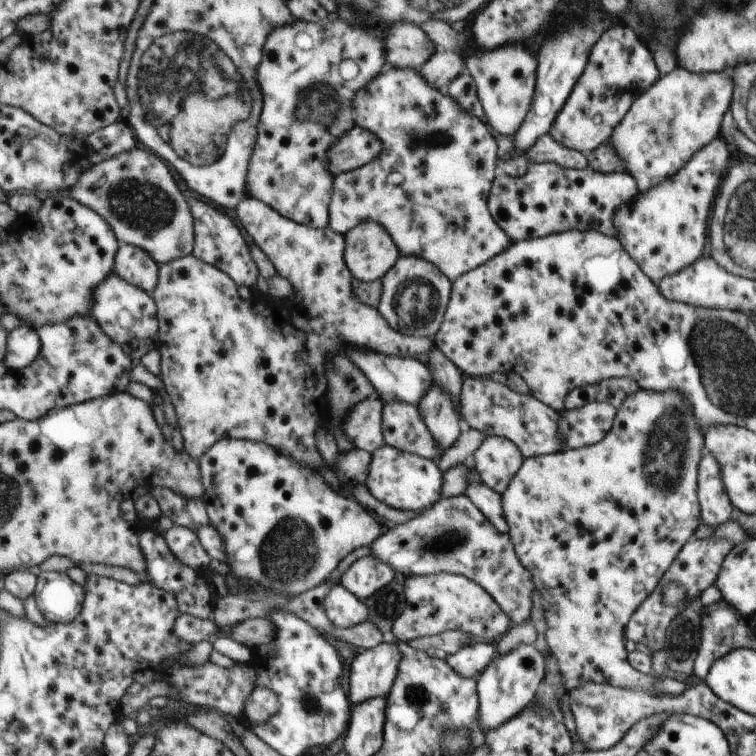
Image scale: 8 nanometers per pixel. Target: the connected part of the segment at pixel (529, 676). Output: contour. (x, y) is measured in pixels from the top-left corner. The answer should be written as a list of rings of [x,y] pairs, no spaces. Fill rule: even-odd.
[[[520,645],[508,653],[494,656],[478,677],[479,722],[484,731],[499,728],[522,713],[534,700],[536,688],[544,678],[542,654],[533,645]]]

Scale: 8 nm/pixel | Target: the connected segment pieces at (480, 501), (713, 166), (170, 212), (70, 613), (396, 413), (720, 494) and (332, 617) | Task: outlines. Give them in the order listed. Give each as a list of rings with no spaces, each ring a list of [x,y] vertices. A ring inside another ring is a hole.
[[[470,483],[464,495],[483,512],[492,524],[506,529],[501,508],[501,494],[487,488],[483,483]]]
[[[719,136],[716,142],[700,150],[675,177],[638,194],[615,215],[618,239],[628,255],[648,270],[648,278],[656,278],[656,282],[660,283],[665,277],[699,260],[706,242],[706,218],[712,200],[716,200],[722,186],[722,178],[730,168],[728,160],[730,154]]]
[[[142,145],[93,167],[69,194],[99,212],[115,228],[120,242],[144,248],[159,265],[195,253],[195,217],[172,168]]]
[[[41,572],[39,589],[35,593],[38,605],[52,623],[72,623],[83,612],[87,590],[68,573]]]
[[[386,403],[382,420],[387,445],[424,459],[438,461],[441,458],[441,448],[431,436],[416,405]]]
[[[704,452],[698,470],[698,498],[701,522],[710,530],[725,524],[735,513],[721,474],[717,461]]]
[[[339,583],[326,594],[323,608],[332,624],[344,629],[365,622],[368,617],[368,610],[363,602]]]

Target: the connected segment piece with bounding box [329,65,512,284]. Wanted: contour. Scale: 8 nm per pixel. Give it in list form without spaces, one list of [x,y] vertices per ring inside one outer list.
[[[386,65],[382,73],[374,81],[370,82],[366,88],[362,88],[360,92],[355,94],[352,108],[354,108],[355,127],[378,135],[380,140],[382,140],[384,150],[388,150],[388,152],[382,152],[384,156],[376,157],[375,160],[358,169],[334,176],[334,193],[331,194],[329,208],[331,230],[334,230],[337,234],[346,235],[352,228],[363,221],[379,223],[390,232],[391,238],[395,240],[396,247],[399,248],[402,256],[413,255],[414,257],[424,258],[427,262],[438,267],[451,280],[452,284],[458,278],[463,277],[465,273],[479,268],[486,262],[491,261],[492,258],[499,257],[501,253],[508,250],[512,242],[503,228],[495,222],[488,208],[491,190],[494,187],[494,181],[498,173],[499,154],[498,140],[490,130],[490,127],[484,122],[484,119],[467,113],[462,104],[456,103],[456,100],[446,94],[446,92],[431,86],[426,78],[419,74],[418,70],[411,67],[394,67],[389,65]]]

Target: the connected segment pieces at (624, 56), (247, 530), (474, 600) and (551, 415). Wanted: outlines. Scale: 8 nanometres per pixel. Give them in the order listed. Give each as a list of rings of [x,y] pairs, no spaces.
[[[614,26],[612,30],[608,30],[608,34],[604,32],[599,41],[596,42],[596,46],[592,48],[586,72],[579,79],[571,97],[558,115],[550,135],[556,142],[568,149],[579,151],[582,154],[589,154],[609,140],[609,135],[622,121],[622,118],[633,104],[634,98],[644,93],[644,90],[647,90],[655,81],[658,81],[658,78],[660,76],[658,76],[658,68],[653,60],[651,50],[642,43],[642,40],[639,40],[637,35],[634,35],[630,28]]]
[[[226,438],[218,442],[200,461],[203,470],[203,482],[206,484],[207,492],[203,500],[207,503],[209,516],[213,525],[223,535],[227,545],[227,554],[229,556],[230,574],[240,579],[247,579],[251,584],[258,582],[264,587],[289,594],[291,599],[301,596],[318,586],[321,586],[325,578],[338,566],[338,563],[352,551],[369,547],[372,542],[380,538],[380,524],[378,520],[364,510],[357,500],[350,502],[350,497],[340,496],[334,492],[322,478],[322,472],[307,467],[300,463],[296,458],[286,455],[274,446],[263,441],[252,441],[251,439]]]
[[[453,573],[408,577],[405,581],[408,608],[394,622],[390,637],[408,643],[424,636],[437,636],[448,630],[460,630],[476,640],[495,643],[508,633],[512,622],[499,604],[482,586]]]
[[[468,377],[464,380],[458,412],[465,427],[478,430],[485,438],[498,436],[510,440],[522,452],[523,459],[544,457],[568,448],[559,436],[562,412],[554,412],[539,399],[516,393],[507,384],[493,382],[490,377]]]

